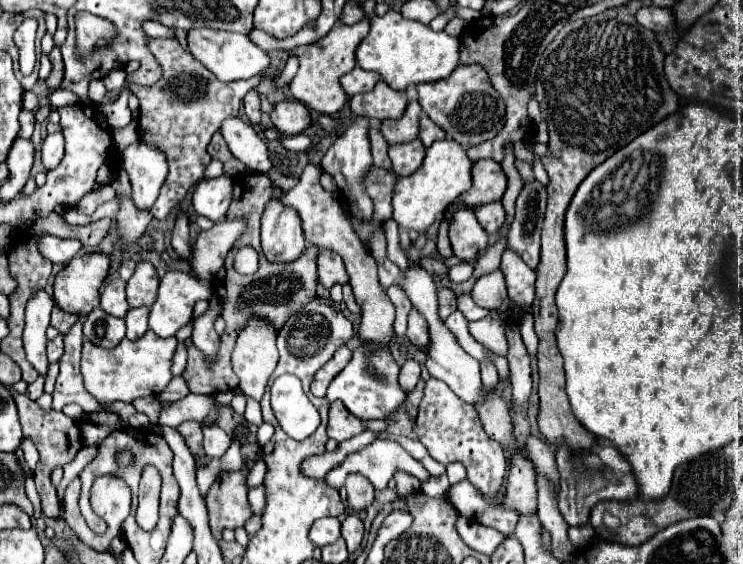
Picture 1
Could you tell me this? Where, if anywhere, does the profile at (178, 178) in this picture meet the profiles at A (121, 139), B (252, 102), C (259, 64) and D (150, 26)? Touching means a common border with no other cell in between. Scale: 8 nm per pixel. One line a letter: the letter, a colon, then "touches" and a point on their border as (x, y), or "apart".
A: touches (138, 130)
B: touches (244, 96)
C: touches (215, 74)
D: touches (161, 37)

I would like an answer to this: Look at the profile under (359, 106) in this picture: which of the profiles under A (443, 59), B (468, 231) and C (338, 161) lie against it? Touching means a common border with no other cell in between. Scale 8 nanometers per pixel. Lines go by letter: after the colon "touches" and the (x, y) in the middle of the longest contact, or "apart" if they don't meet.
A: touches (391, 86)
B: apart
C: touches (365, 116)

